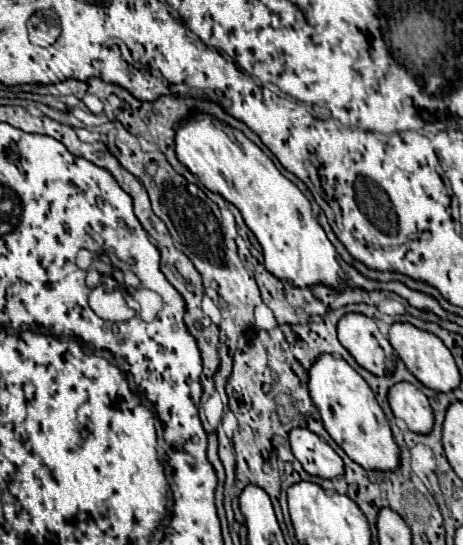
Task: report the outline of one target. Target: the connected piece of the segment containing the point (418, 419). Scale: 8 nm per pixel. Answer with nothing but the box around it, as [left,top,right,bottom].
[389,382,433,434]

